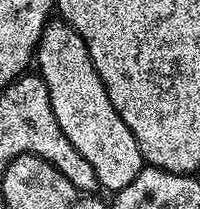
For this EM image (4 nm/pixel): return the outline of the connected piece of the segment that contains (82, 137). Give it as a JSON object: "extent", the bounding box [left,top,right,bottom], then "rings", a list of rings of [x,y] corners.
{"extent":[34,19,146,191],"rings":[[[63,19],[49,20],[36,44],[34,65],[50,91],[50,107],[54,107],[54,119],[74,143],[82,159],[87,159],[98,175],[100,189],[115,191],[134,183],[134,179],[145,168],[146,162],[130,127],[122,123],[122,115],[114,111],[110,95],[106,95],[102,79],[86,51],[86,43],[78,31],[74,31]]]}

